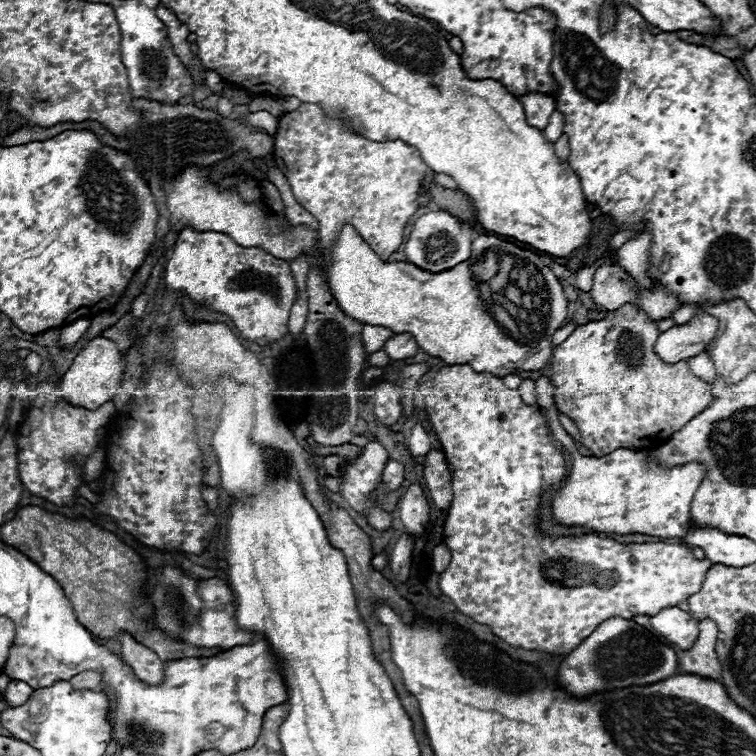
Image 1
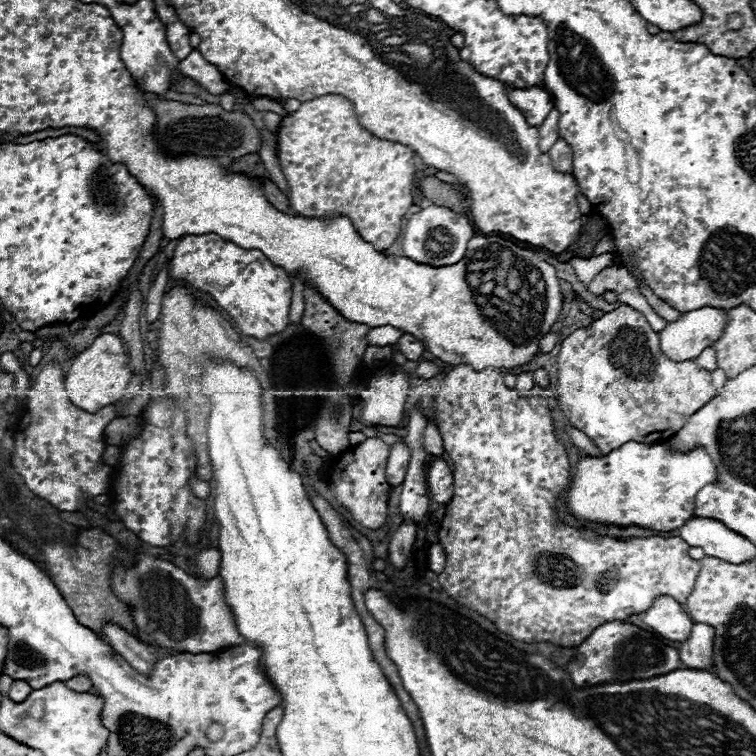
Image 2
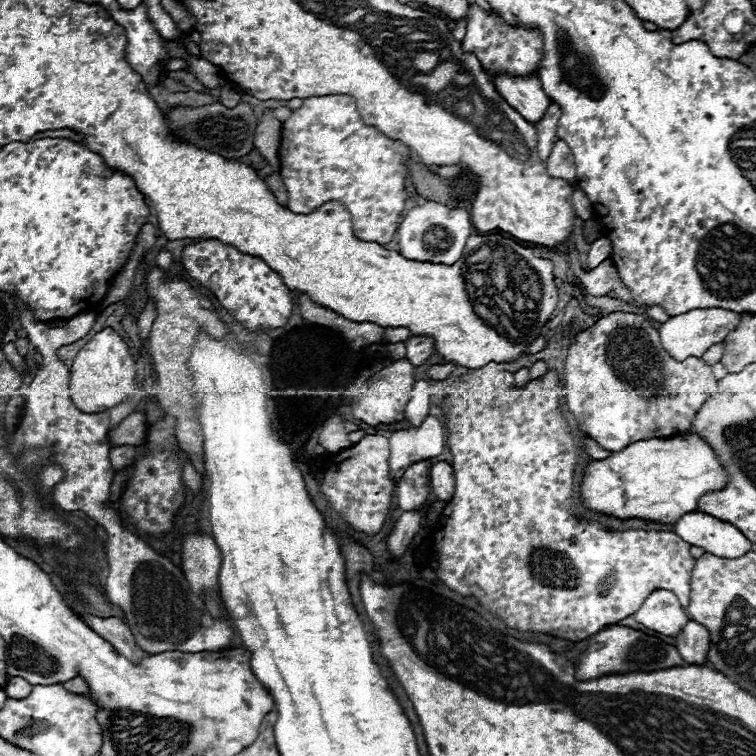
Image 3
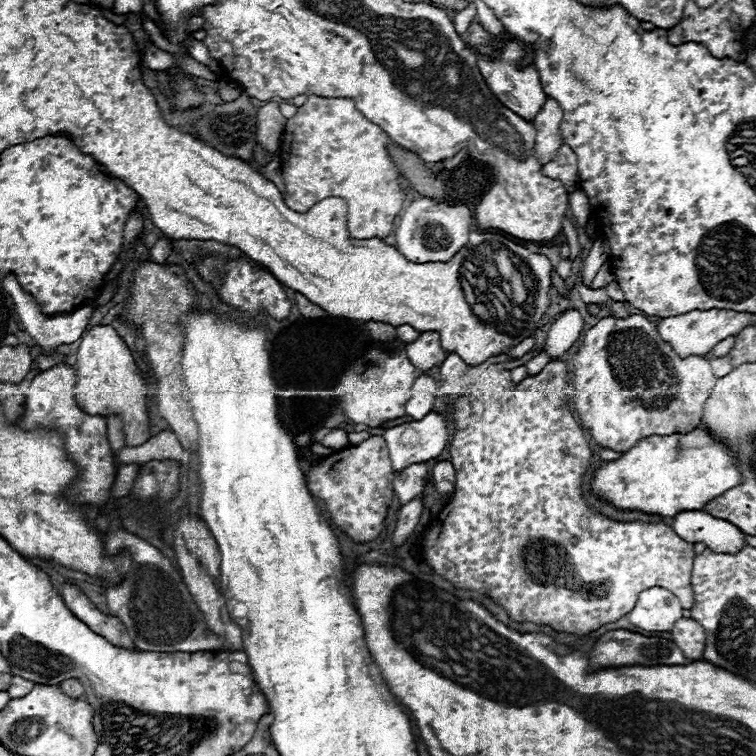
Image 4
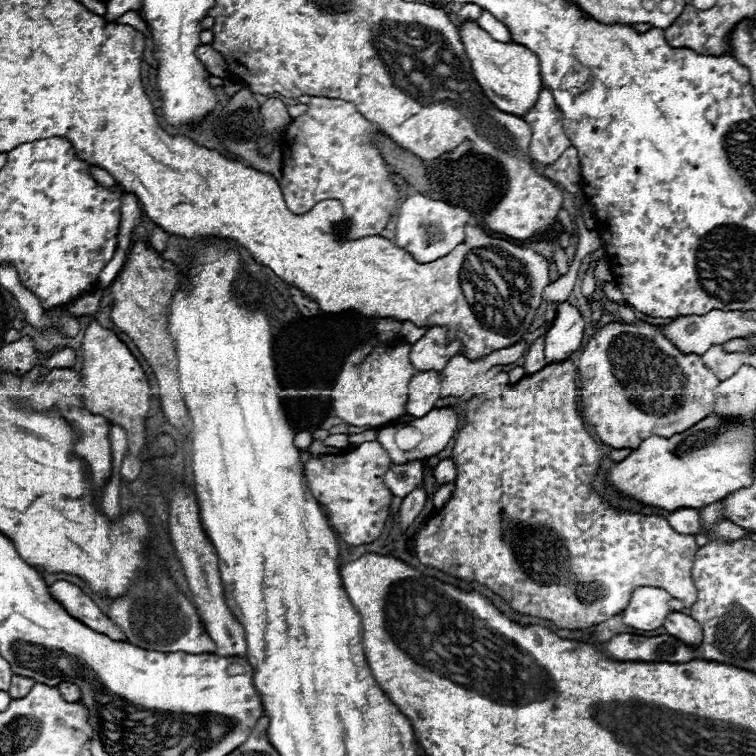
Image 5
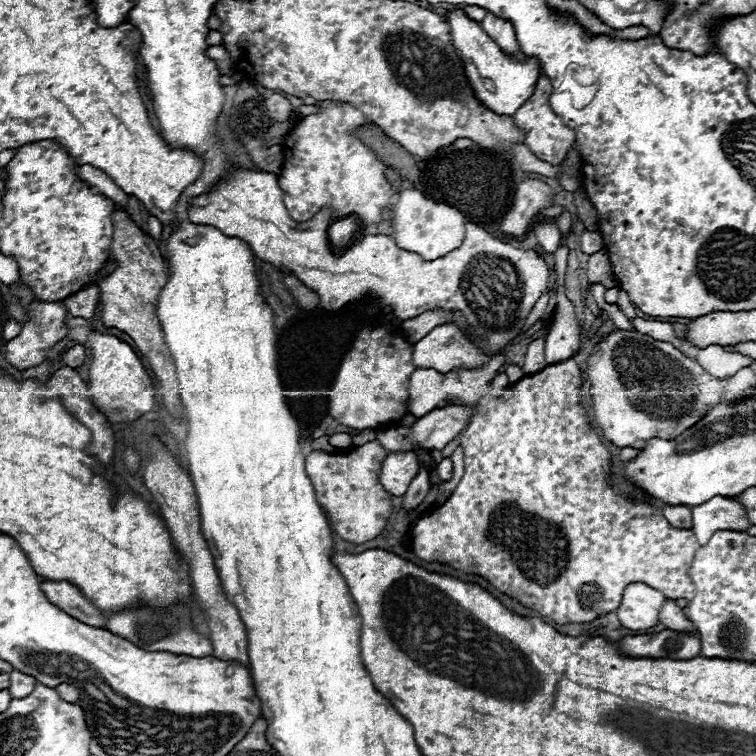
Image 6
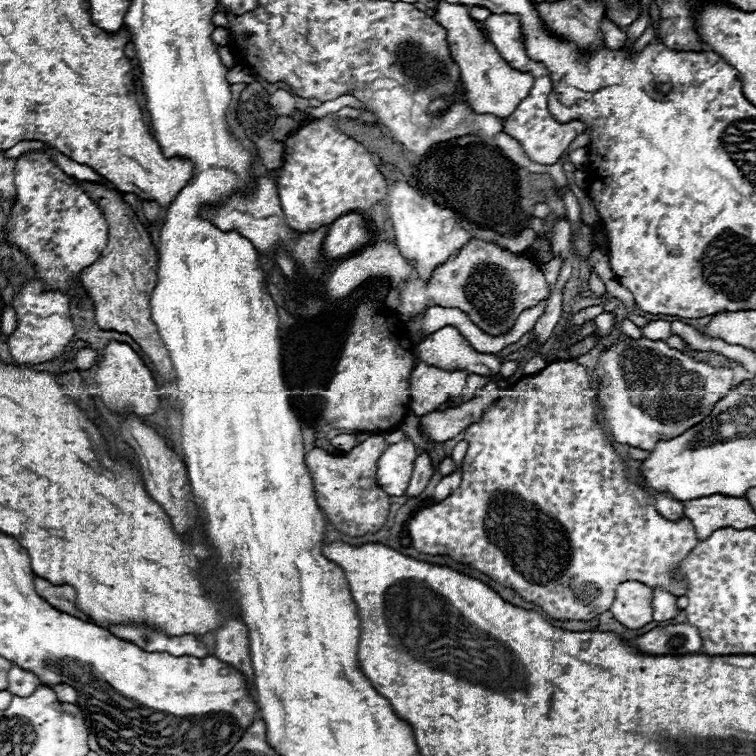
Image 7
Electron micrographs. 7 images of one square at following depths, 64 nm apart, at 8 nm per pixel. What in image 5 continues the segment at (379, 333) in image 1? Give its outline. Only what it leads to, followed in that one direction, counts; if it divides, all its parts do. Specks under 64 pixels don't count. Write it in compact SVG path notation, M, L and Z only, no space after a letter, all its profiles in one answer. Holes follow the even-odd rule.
M402 322L400 338L402 338L402 342L414 344L414 342L418 342L426 332L428 332L428 326L416 326L416 324L412 324L412 322Z

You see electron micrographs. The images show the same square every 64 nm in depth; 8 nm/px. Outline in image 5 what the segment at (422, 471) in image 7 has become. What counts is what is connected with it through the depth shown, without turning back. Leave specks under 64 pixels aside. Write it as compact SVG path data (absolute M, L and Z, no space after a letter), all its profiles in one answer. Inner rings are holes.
M420 484L418 488L414 488L408 496L404 496L404 502L400 506L400 524L402 524L402 528L408 528L408 524L414 522L414 518L424 508L424 502L426 502L424 484Z

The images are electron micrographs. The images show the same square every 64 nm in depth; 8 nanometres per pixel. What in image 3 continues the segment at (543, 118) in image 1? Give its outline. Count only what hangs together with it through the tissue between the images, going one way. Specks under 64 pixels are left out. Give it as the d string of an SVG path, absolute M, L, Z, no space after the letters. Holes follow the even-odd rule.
M490 74L490 78L494 80L498 94L528 122L538 122L544 116L550 98L546 96L546 92L542 92L542 84L536 74L530 76Z

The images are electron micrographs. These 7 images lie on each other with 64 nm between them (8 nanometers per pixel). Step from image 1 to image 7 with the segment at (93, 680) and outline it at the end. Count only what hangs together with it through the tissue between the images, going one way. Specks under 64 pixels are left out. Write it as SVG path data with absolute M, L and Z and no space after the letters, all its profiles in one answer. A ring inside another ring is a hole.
M54 684L52 690L56 692L56 696L58 696L60 702L70 702L70 704L74 704L74 702L78 700L78 692L76 692L72 686L68 686L68 684Z

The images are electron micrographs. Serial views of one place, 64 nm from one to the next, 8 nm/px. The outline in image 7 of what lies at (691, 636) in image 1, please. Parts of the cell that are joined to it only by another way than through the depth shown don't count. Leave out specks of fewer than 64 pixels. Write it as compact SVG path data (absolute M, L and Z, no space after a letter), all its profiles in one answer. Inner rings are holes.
M622 582L616 588L610 612L626 628L642 628L652 622L652 590L642 582Z

